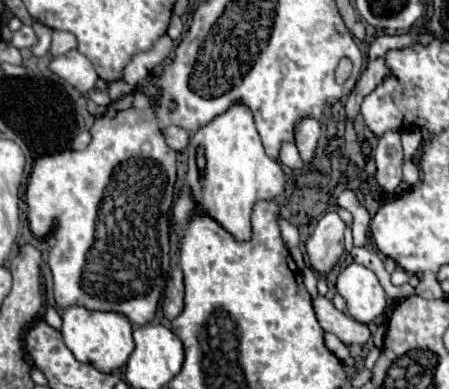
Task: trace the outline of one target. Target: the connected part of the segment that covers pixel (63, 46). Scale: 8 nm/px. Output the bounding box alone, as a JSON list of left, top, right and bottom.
[50,32,76,56]

